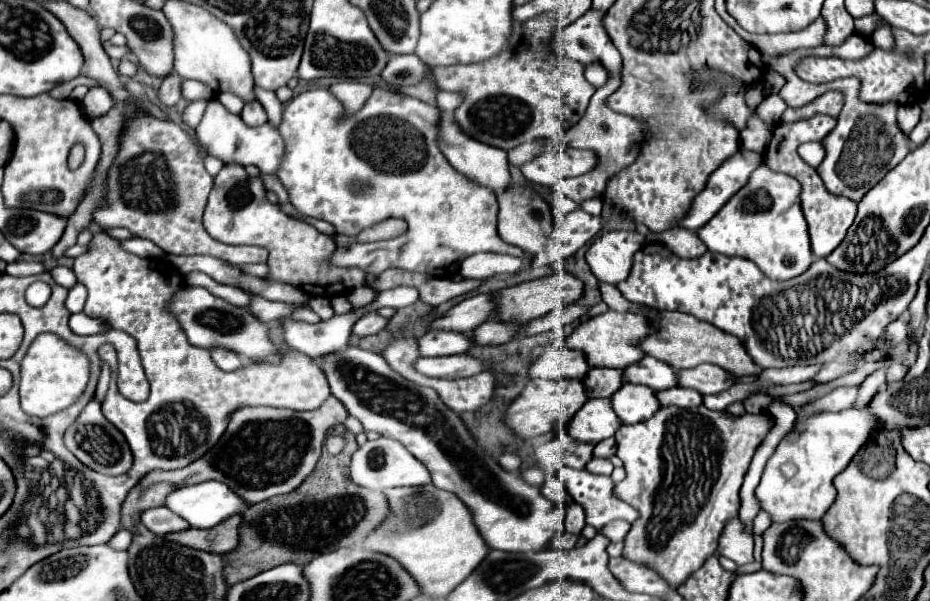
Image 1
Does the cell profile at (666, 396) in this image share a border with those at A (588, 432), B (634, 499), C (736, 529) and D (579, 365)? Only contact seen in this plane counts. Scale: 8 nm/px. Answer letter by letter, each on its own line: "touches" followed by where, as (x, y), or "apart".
A: apart
B: touches (681, 407)
C: apart
D: apart

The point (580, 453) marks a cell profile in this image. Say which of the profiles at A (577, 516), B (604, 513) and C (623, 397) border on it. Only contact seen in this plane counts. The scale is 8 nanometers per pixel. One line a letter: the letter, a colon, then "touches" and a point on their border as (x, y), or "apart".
A: apart
B: touches (570, 467)
C: apart

